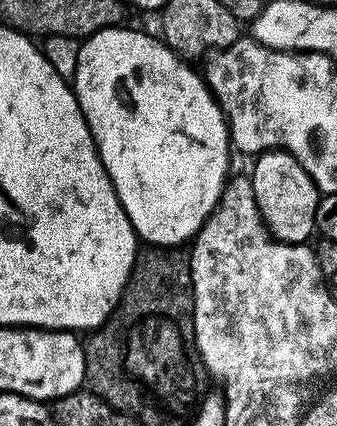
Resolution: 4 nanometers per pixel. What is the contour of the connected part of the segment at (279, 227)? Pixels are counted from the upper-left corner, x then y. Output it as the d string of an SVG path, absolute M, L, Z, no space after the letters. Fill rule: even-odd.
M269 149L266 153L260 154L256 158L257 161L253 165L253 170L251 170L251 176L253 178L253 190L255 191L255 201L257 206L259 207L259 211L261 212L260 220L264 223L266 227L269 228L270 234L276 240L279 241L292 241L294 243L305 243L310 239L309 236L314 236L315 230L317 228L317 224L315 223L315 211L317 210L317 203L319 200L319 190L317 188L317 184L311 179L311 175L307 175L307 171L303 171L303 167L299 163L299 159L295 159L289 153L286 153L283 149Z

